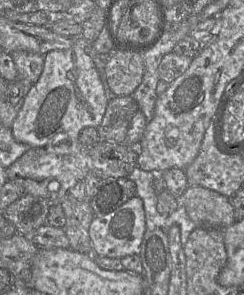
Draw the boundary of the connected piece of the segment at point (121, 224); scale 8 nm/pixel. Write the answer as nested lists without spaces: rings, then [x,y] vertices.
[[[136,195],[119,209],[94,217],[89,228],[93,256],[122,259],[139,255],[145,232],[144,204]]]

